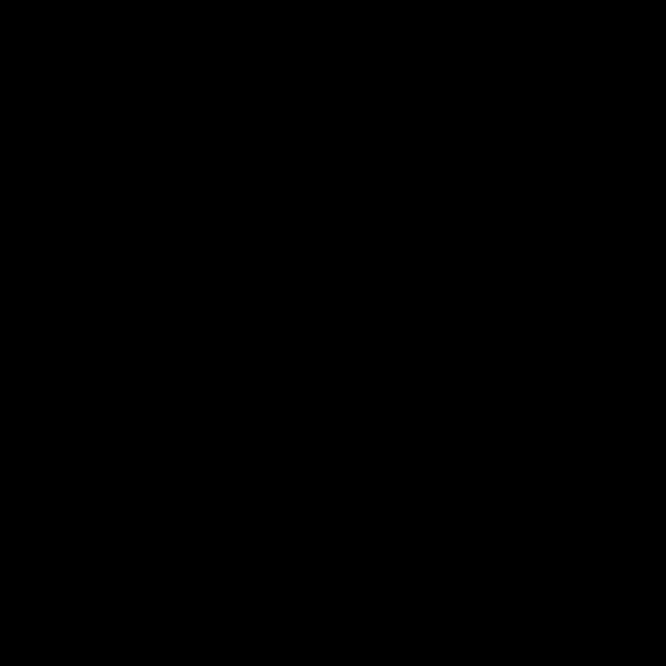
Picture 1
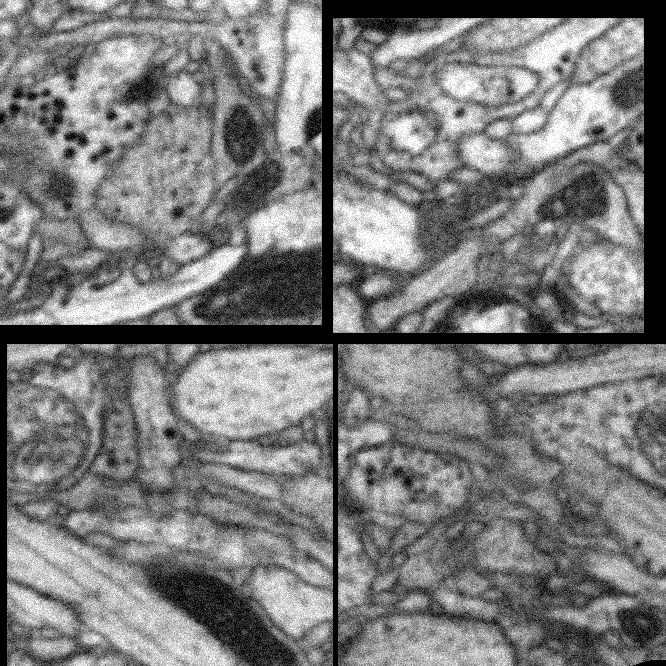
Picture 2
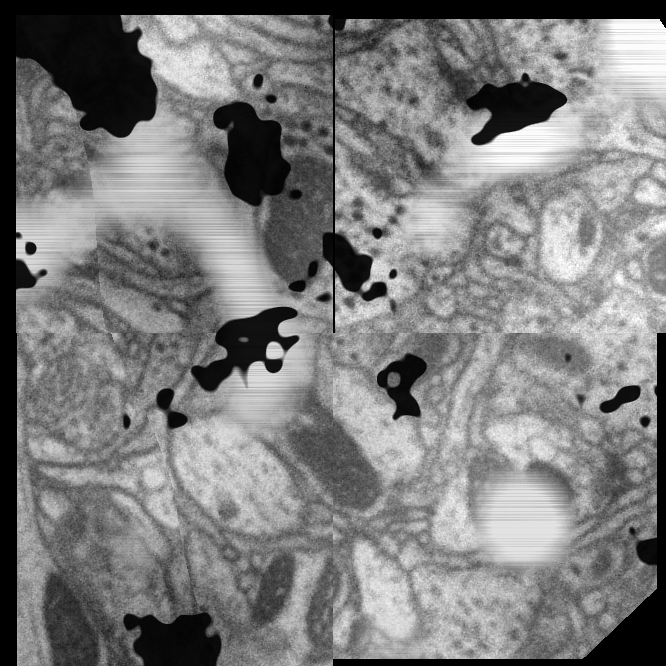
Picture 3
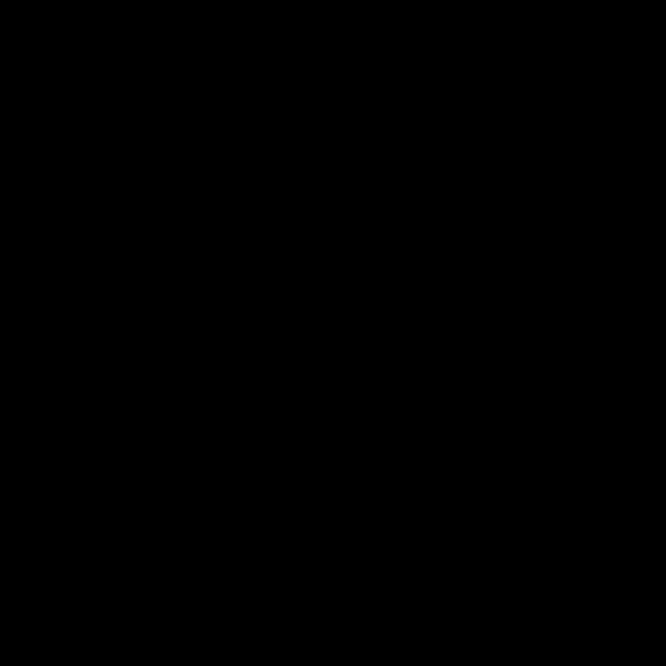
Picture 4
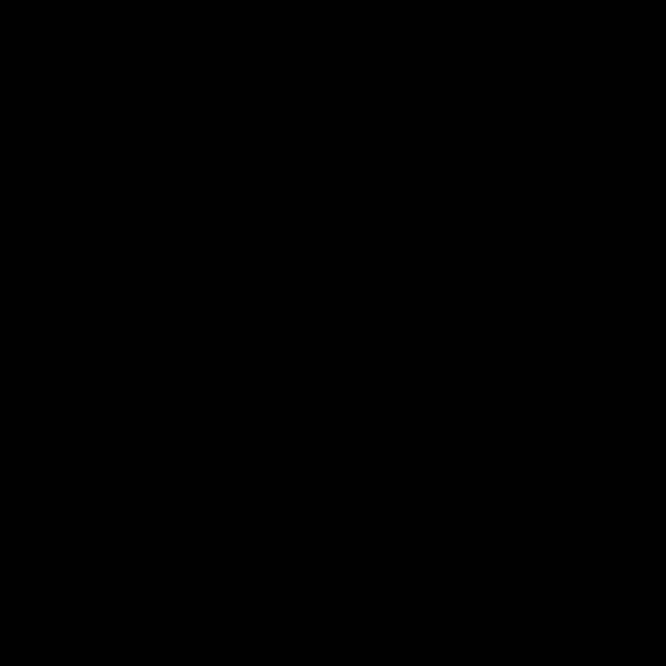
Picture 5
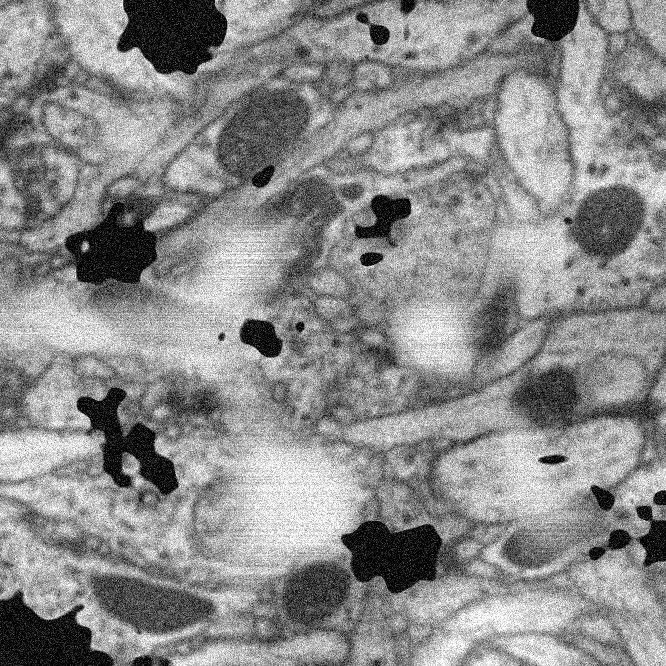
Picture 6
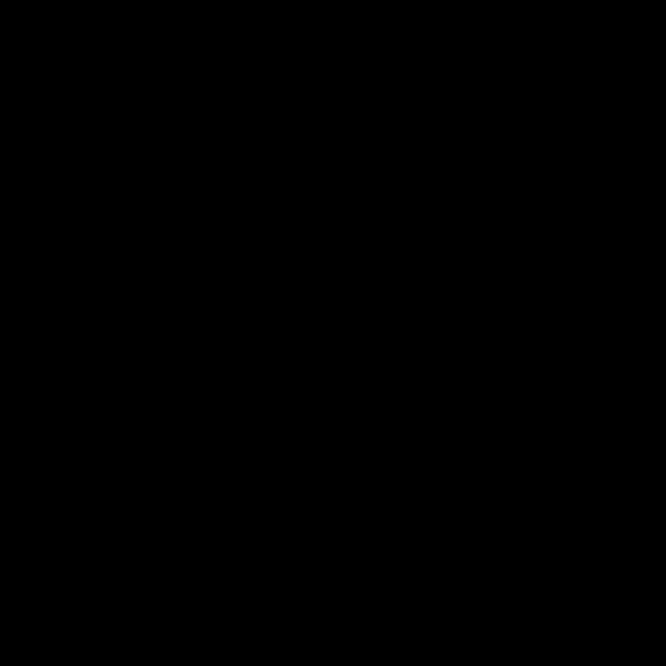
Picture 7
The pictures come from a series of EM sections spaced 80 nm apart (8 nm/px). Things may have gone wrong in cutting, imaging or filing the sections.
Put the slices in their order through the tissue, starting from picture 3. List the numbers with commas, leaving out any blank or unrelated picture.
3, 2, 6

